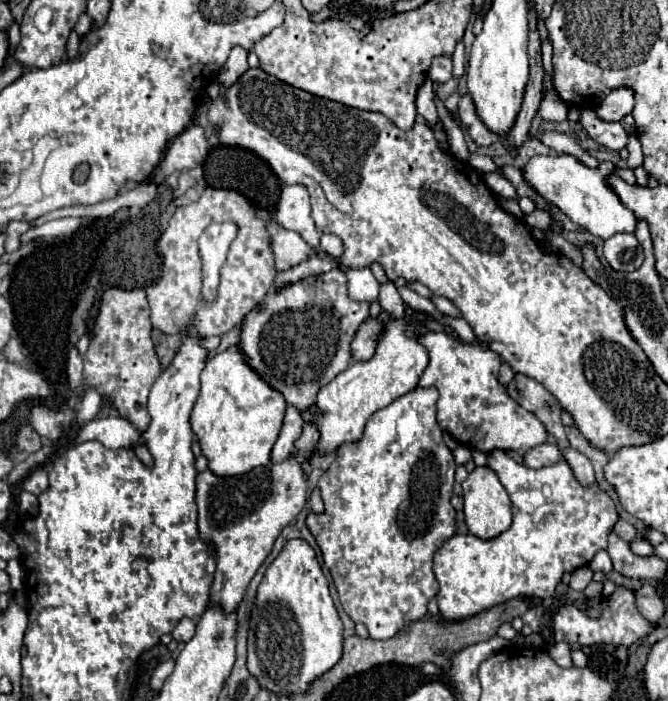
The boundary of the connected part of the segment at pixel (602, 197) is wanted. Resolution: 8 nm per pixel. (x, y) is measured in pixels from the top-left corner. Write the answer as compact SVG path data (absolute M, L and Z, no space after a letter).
M563 154L563 156L535 156L527 162L523 172L525 172L525 180L545 200L555 204L575 224L579 224L593 236L607 240L617 232L633 234L635 222L637 222L637 216L621 204L619 196L607 184L607 176L613 172L613 168L615 166L611 162L601 162L597 168L589 168L589 166L583 166L583 162L579 162L577 158Z

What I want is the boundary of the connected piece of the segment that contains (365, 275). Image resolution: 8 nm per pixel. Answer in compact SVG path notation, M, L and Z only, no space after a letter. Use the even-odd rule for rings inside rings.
M345 268L347 288L351 300L365 300L371 302L379 294L379 282L375 280L369 268Z

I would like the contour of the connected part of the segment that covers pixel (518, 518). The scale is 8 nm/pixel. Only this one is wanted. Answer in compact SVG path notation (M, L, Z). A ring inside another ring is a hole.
M493 450L487 456L487 466L497 472L501 484L509 492L509 498L513 502L513 524L509 526L509 530L491 540L481 540L473 534L453 534L451 538L447 538L447 542L443 542L443 546L439 546L439 550L435 552L433 568L439 580L437 602L443 618L467 618L519 596L553 598L555 588L565 572L587 566L599 550L607 548L607 536L619 520L619 512L609 494L599 484L579 484L565 458L555 466L543 466L533 470L517 464L503 450ZM543 504L553 504L551 510L555 512L547 512L541 520L535 520L535 510L539 510Z

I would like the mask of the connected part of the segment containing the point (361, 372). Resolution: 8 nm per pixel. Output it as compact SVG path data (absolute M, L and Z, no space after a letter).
M413 312L411 316L405 316L401 320L391 320L371 360L353 362L343 374L335 376L323 390L319 390L317 408L321 410L321 416L313 416L309 410L303 412L303 420L317 422L317 428L321 432L315 452L333 452L343 442L359 440L373 412L389 406L393 400L417 386L423 370L429 364L427 348L419 344L421 332L417 332L423 320L431 322L433 316L427 312Z

